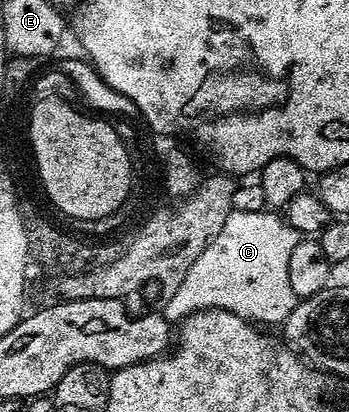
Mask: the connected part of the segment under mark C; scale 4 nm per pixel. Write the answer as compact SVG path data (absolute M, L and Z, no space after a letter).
M266 209L257 212L237 212L232 210L230 216L221 224L215 237L201 252L203 262L193 260L195 270L191 271L191 278L181 280L185 292L193 292L195 288L195 304L199 300L205 302L201 286L221 286L221 288L207 288L211 294L221 292L221 296L229 294L229 286L273 286L273 296L281 296L281 316L286 318L297 304L293 288L289 288L289 255L293 248L297 248L301 235L287 223L286 217L279 218L275 212Z

